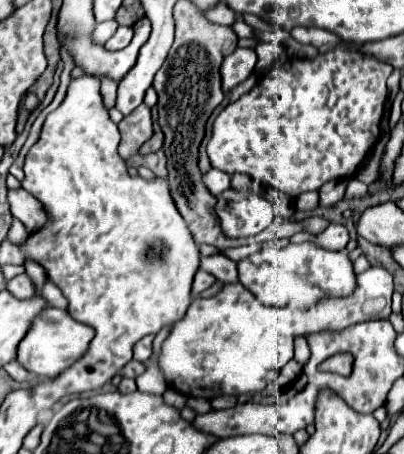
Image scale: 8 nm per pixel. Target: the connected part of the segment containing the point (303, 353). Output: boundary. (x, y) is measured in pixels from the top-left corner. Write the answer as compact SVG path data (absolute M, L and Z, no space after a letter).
M295 337L295 359L299 363L305 363L309 359L309 347L303 337Z

